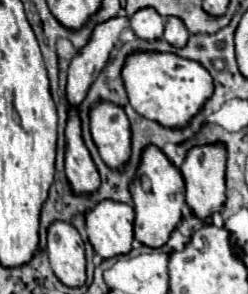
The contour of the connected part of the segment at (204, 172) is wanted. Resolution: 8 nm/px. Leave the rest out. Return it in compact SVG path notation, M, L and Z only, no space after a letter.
M208 145L208 147L194 147L188 151L188 157L180 169L184 183L186 183L186 203L198 219L208 219L214 213L222 213L226 203L226 185L224 185L224 171L226 171L226 151L224 145Z

